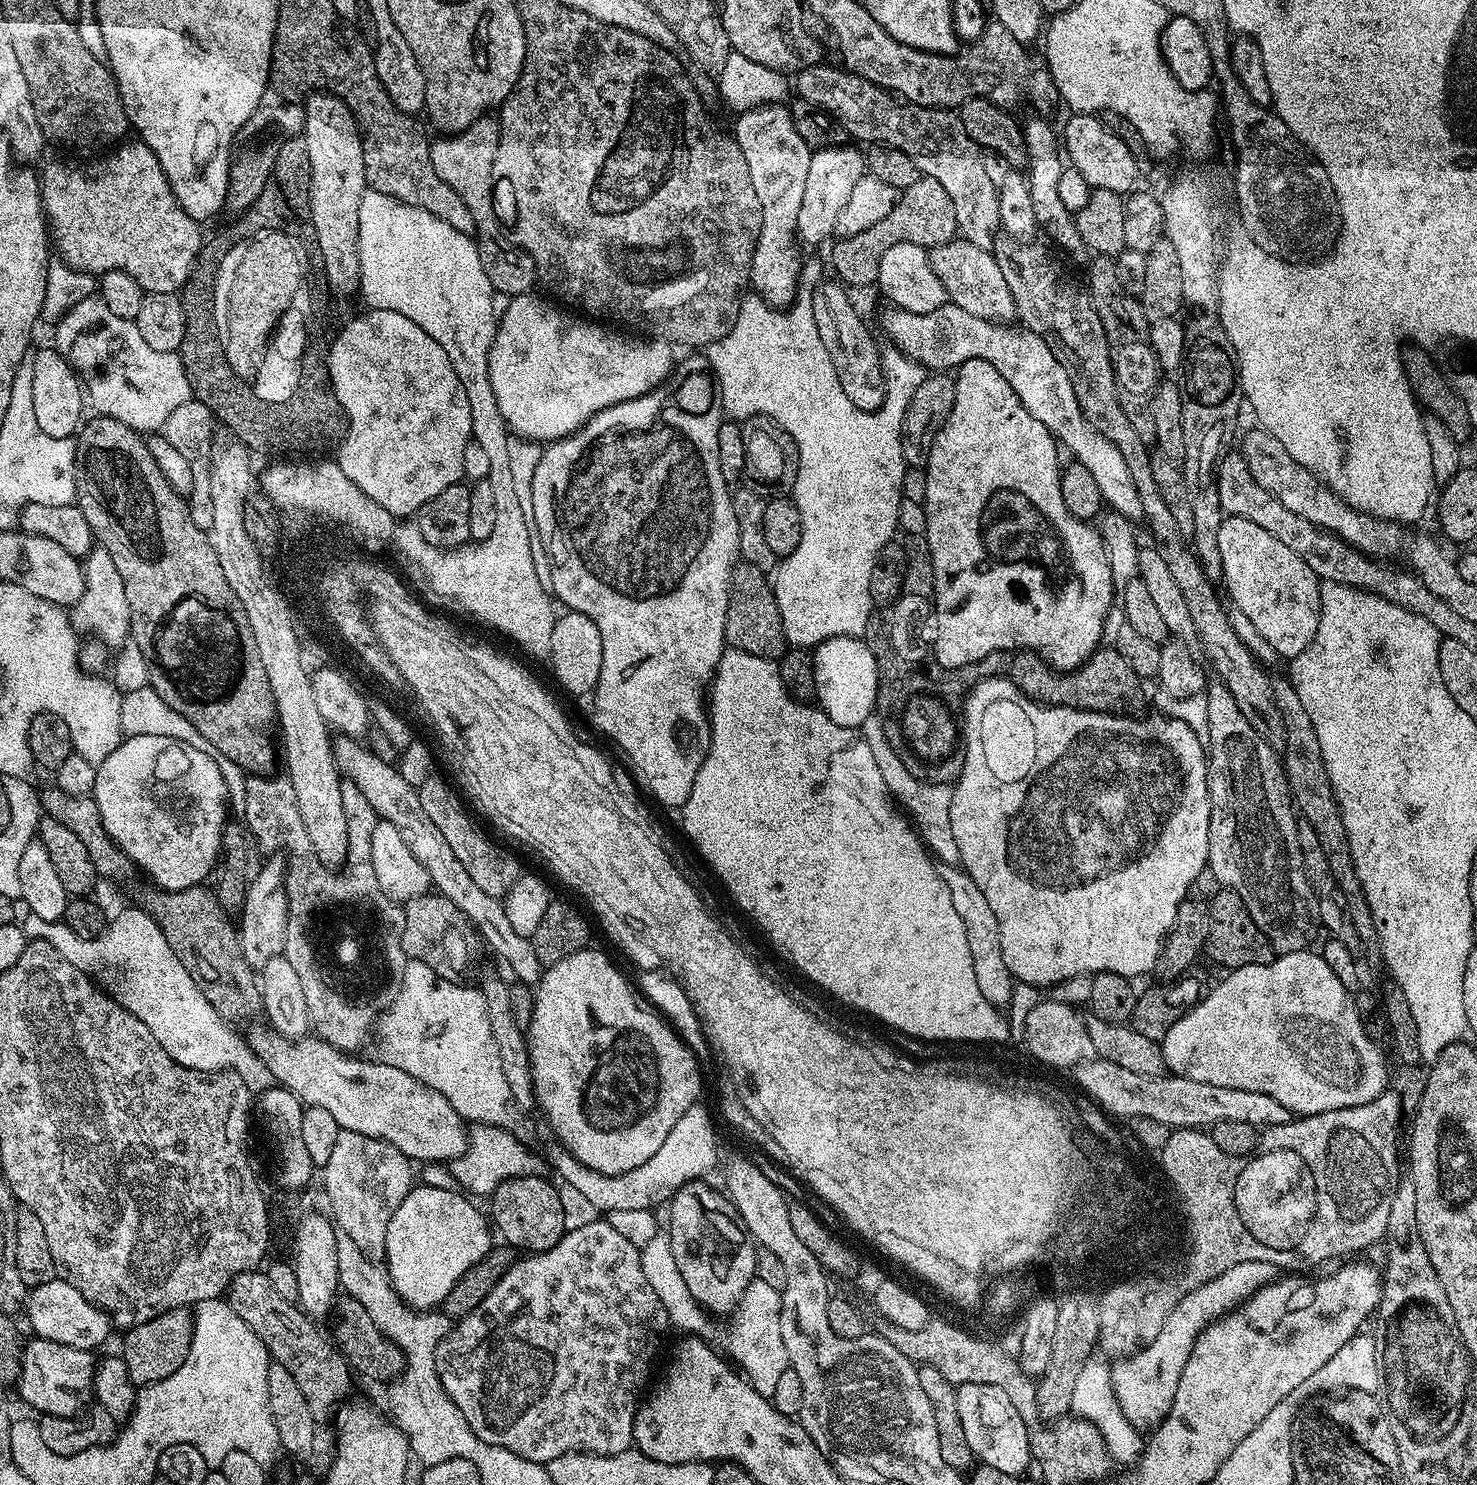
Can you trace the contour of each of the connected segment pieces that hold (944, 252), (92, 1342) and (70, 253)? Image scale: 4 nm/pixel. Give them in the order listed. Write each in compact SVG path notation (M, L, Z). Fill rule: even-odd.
M953 238L931 249L928 257L930 266L934 266L934 274L938 274L938 280L942 282L951 303L962 306L962 310L974 314L976 318L997 322L1017 319L1014 298L1010 298L1006 278L1002 278L1002 270L998 270L998 262L992 252L978 250L978 246L970 246L970 242Z
M59 1278L31 1289L26 1296L28 1324L35 1335L42 1340L58 1342L62 1346L74 1346L85 1350L96 1350L96 1347L108 1336L110 1317L100 1311L89 1300L82 1298L80 1291L72 1284Z
M139 142L128 143L121 143L112 150L117 152L109 151L105 160L96 160L85 168L75 168L72 164L45 166L44 177L41 175L38 183L51 243L55 251L56 248L60 251L59 259L78 271L103 274L122 270L145 293L179 293L200 257L201 225L178 202L154 150Z

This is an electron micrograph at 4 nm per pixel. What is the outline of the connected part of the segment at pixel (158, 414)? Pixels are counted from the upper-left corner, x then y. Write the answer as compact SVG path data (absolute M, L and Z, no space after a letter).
M99 295L88 296L84 300L74 305L60 320L54 324L56 329L56 341L54 346L56 350L63 354L65 359L71 363L73 368L79 374L81 381L83 382L86 396L93 405L100 405L105 411L113 412L119 420L126 422L131 428L141 430L143 433L151 433L153 430L163 429L164 423L170 414L173 413L178 406L192 399L192 391L190 390L190 382L186 378L186 370L182 366L180 361L179 352L159 352L153 350L145 340L142 339L142 334L138 334L138 326L135 320L127 320L126 318L118 318L118 314L112 313L111 310L106 310L106 302L102 302Z

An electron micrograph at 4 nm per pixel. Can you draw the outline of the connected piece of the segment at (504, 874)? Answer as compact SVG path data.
M440 774L426 778L426 782L422 782L418 791L422 810L426 810L426 818L430 818L434 826L438 826L438 831L445 836L450 850L454 850L458 862L462 862L466 874L470 874L470 878L474 878L474 883L480 889L486 890L486 894L503 898L522 874L519 862L510 853L503 852L486 833L476 829L476 824L468 817L463 802L456 797L455 790L440 777Z

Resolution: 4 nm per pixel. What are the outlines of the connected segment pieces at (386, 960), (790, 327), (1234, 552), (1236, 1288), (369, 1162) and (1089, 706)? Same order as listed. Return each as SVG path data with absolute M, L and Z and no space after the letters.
M276 775L247 777L243 823L255 847L257 844L268 852L264 854L279 853L279 848L292 852L284 874L288 921L282 954L302 981L315 1035L352 1054L373 1039L380 1017L402 986L402 974L409 961L401 944L404 910L397 901L382 894L382 886L378 886L372 861L372 835L378 817L370 802L366 802L366 794L353 784L340 785L348 827L348 858L339 870L333 870L312 851L298 802L292 799L291 780L287 775Z
M801 286L796 290L796 298L791 305L783 310L774 308L767 304L761 296L748 294L740 301L738 318L734 318L734 326L730 326L730 334L718 338L718 342L709 344L706 355L712 371L716 374L716 381L720 387L720 402L725 413L728 412L733 421L743 422L753 418L763 418L778 422L794 438L798 446L799 468L796 471L795 486L790 496L798 506L798 514L802 514L802 542L798 542L798 550L794 554L783 557L774 569L774 591L778 602L778 614L782 614L782 630L784 639L791 647L803 648L805 650L815 649L816 645L823 640L829 640L835 636L854 636L863 637L869 631L868 619L874 610L870 598L870 574L873 573L875 559L884 546L894 540L900 527L899 508L906 499L904 493L904 478L908 474L908 467L902 454L901 438L904 431L904 418L906 406L910 404L910 399L914 398L914 390L922 386L926 369L924 365L908 357L897 350L888 346L880 353L880 368L884 372L884 396L882 406L872 412L858 410L850 398L846 398L846 390L842 390L842 382L838 382L838 374L834 370L834 362L830 362L830 354L826 346L822 346L822 338L818 338L818 326L814 318L814 306L812 305L812 288Z
M1225 516L1218 530L1218 554L1222 554L1222 584L1228 587L1228 596L1234 607L1242 610L1242 614L1254 622L1254 630L1258 630L1258 634L1262 634L1262 638L1274 646L1277 657L1291 658L1302 654L1302 650L1312 644L1318 630L1320 577L1314 574L1314 570L1310 570L1310 566L1306 566L1306 562L1302 562L1302 558L1298 558L1298 554L1294 554L1294 550L1290 550L1290 546L1274 538L1270 530L1262 530L1258 522L1250 522L1246 518Z
M1242 1262L1226 1270L1218 1278L1198 1285L1181 1298L1174 1310L1170 1310L1154 1342L1144 1345L1131 1356L1125 1356L1111 1365L1112 1385L1118 1398L1118 1406L1122 1406L1122 1414L1126 1414L1126 1418L1135 1428L1155 1430L1164 1421L1174 1402L1174 1394L1178 1394L1182 1370L1202 1330L1220 1317L1227 1316L1229 1312L1241 1307L1248 1297L1253 1296L1265 1284L1272 1283L1277 1276L1278 1270L1273 1264Z
M343 1130L335 1139L330 1160L322 1168L324 1192L332 1207L330 1216L335 1227L345 1232L358 1250L372 1260L384 1260L386 1226L390 1226L394 1210L402 1206L402 1198L414 1187L412 1168L413 1161L404 1156L402 1150L390 1146L390 1142Z
M1101 646L1092 653L1085 664L1070 672L1061 672L1053 668L1044 659L1031 650L1020 650L1015 653L1012 665L1006 671L1007 679L1011 680L1024 696L1028 696L1037 704L1060 704L1063 708L1081 708L1091 712L1108 712L1120 714L1136 696L1142 687L1141 681L1130 670L1130 662L1118 654L1114 646Z

